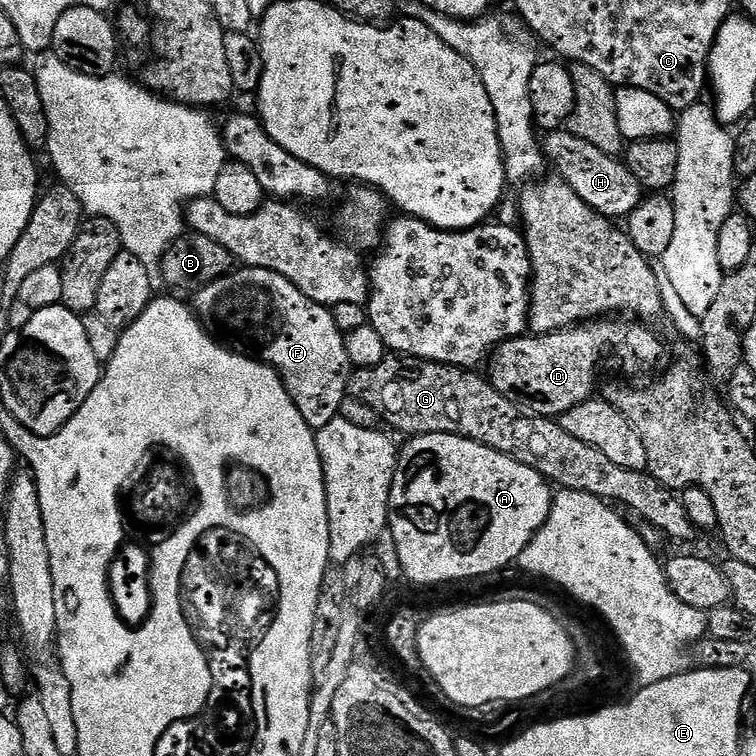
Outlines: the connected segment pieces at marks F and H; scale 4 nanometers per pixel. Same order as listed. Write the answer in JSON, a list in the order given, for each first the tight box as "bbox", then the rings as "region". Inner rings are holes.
[{"bbox":[194,266,354,430],"region":[[[247,266],[237,267],[235,270],[228,273],[224,277],[218,278],[214,282],[210,282],[204,288],[195,293],[196,304],[194,303],[195,311],[198,313],[201,321],[217,337],[225,338],[228,336],[227,343],[233,349],[239,350],[243,355],[251,356],[254,360],[259,360],[262,364],[268,364],[280,376],[280,379],[288,385],[288,393],[292,401],[298,406],[298,410],[302,414],[302,418],[306,418],[306,422],[313,428],[318,430],[322,426],[326,426],[326,422],[334,422],[334,418],[340,414],[340,407],[344,400],[349,399],[348,381],[354,371],[350,358],[346,354],[346,342],[344,341],[345,333],[338,330],[338,326],[332,317],[331,307],[314,302],[310,298],[306,298],[306,294],[302,294],[302,290],[298,290],[298,286],[294,286],[294,282],[290,282],[282,274],[278,274],[274,270],[266,270],[265,268],[250,268]]]},{"bbox":[542,130,646,218],"region":[[[552,130],[543,137],[542,151],[549,165],[553,164],[555,175],[564,180],[586,206],[590,206],[598,214],[609,218],[627,218],[633,210],[646,198],[646,190],[630,174],[627,163],[623,159],[598,150],[598,146],[590,146],[582,138],[578,138],[567,130]]]}]

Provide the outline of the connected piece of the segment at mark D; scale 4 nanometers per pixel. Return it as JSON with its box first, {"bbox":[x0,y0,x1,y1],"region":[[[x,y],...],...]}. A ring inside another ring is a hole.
{"bbox":[486,318,660,418],"region":[[[601,318],[578,324],[575,328],[563,328],[557,332],[516,336],[513,340],[499,344],[493,351],[486,364],[487,379],[492,381],[494,390],[510,398],[510,402],[534,410],[534,414],[558,418],[566,410],[589,400],[595,393],[592,391],[596,388],[596,375],[600,372],[600,363],[603,362],[608,348],[620,359],[621,366],[628,372],[659,362],[660,340],[644,324],[647,323],[637,322],[632,318]]]}

